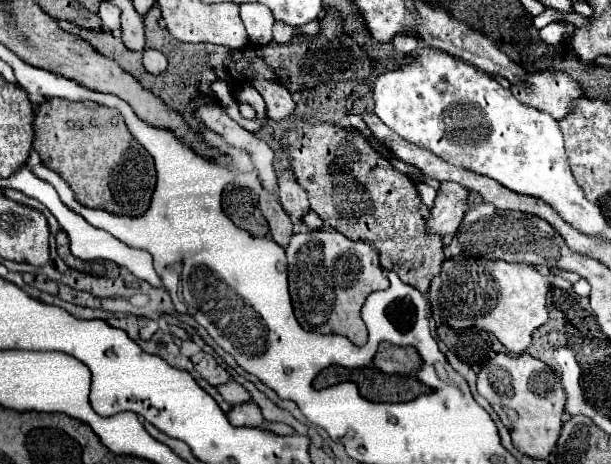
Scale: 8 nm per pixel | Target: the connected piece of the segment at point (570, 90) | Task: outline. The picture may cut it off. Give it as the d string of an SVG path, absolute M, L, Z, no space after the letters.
M562 71L526 73L524 81L528 87L510 85L510 91L516 95L516 99L520 99L520 103L524 103L526 107L550 113L556 121L564 119L574 111L572 101L586 97L580 83Z

